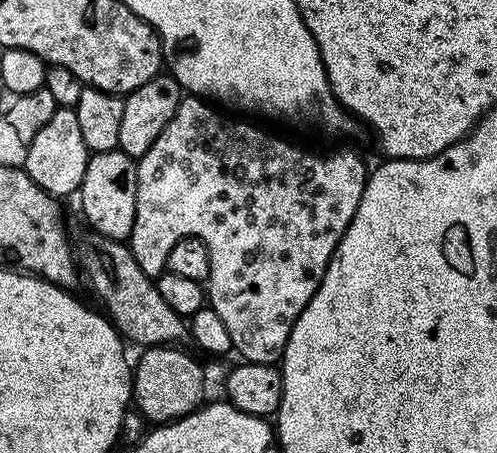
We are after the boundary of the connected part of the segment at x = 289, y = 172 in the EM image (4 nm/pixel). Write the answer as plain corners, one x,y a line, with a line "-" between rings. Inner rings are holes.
191,94
185,95
178,106
178,114
170,118
170,126
158,134
154,146
146,150
146,154
139,157
136,166
136,213
134,214
134,230
130,237
130,247
138,266
150,277
157,277
165,271
170,250
174,250
174,242
178,242
187,236
197,236
206,246
210,254
210,274
206,281
206,296
210,306
222,318
226,325
226,331
230,333
230,342
233,349
241,352
243,359
250,364
276,364
283,357
284,347
292,333
294,322
306,310
310,298
318,290
322,278
326,274
326,266
338,246
338,242
346,234
354,214
358,210
358,202
362,202
362,190
368,181
369,165
364,165
364,160
352,148
336,148
329,156
323,156
320,152
311,152
308,148
299,148
272,132
263,132
252,124
243,124
240,120
227,120
215,112
209,101

